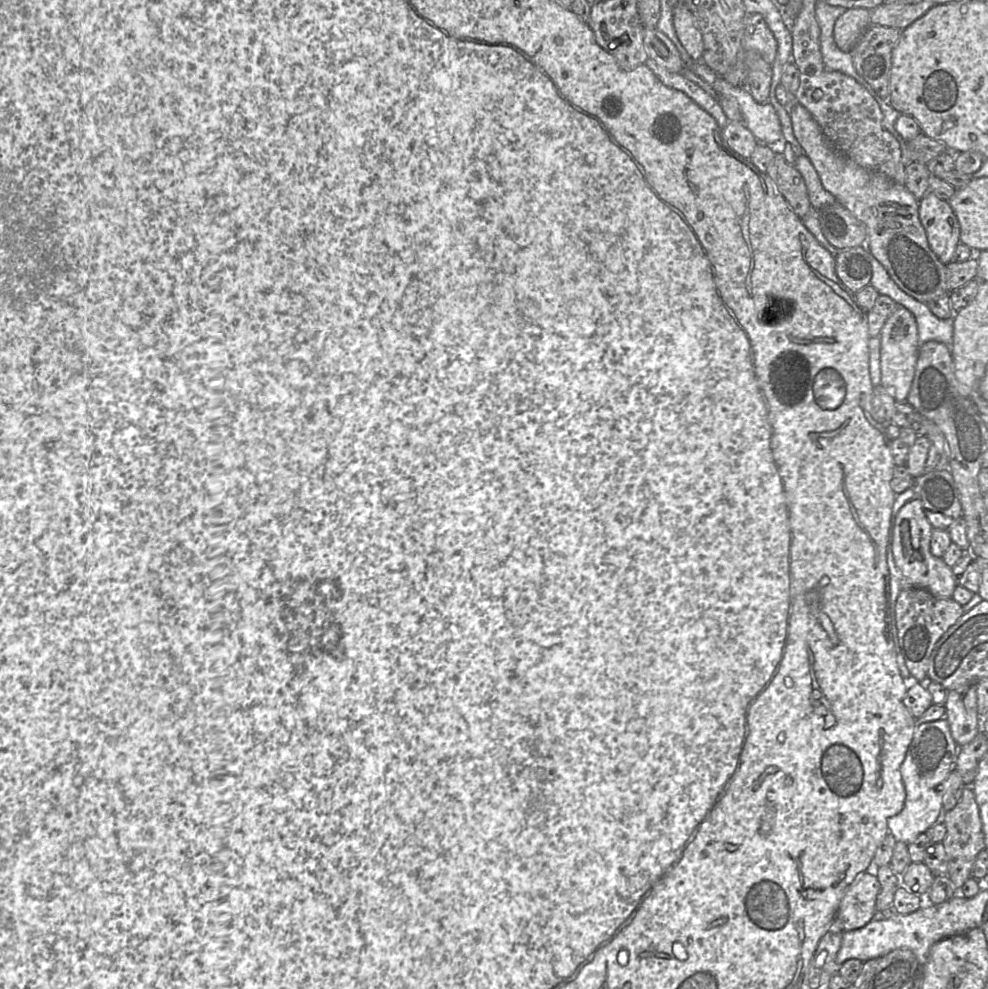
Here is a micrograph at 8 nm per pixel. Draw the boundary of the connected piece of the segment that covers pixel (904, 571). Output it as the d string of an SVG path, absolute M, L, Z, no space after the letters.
M914 498L905 503L899 510L893 531L893 557L901 571L901 590L909 587L918 587L928 590L940 599L953 596L957 585L955 576L941 557L934 556L930 551L930 542L933 527L927 519L919 498Z

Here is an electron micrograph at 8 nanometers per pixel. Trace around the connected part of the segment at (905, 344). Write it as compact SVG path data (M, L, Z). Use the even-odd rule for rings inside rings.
M898 305L886 320L879 338L881 385L896 402L905 402L912 386L920 347L917 323L912 313L904 306Z

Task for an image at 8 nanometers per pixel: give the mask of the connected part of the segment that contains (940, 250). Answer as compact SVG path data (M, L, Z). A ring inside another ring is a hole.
M928 192L919 200L919 219L931 250L947 265L960 243L960 224L948 201Z

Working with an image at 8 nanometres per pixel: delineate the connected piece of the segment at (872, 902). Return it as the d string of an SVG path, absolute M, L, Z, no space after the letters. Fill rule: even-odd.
M875 867L858 875L845 891L833 925L843 931L864 927L878 916L876 901L881 889Z

